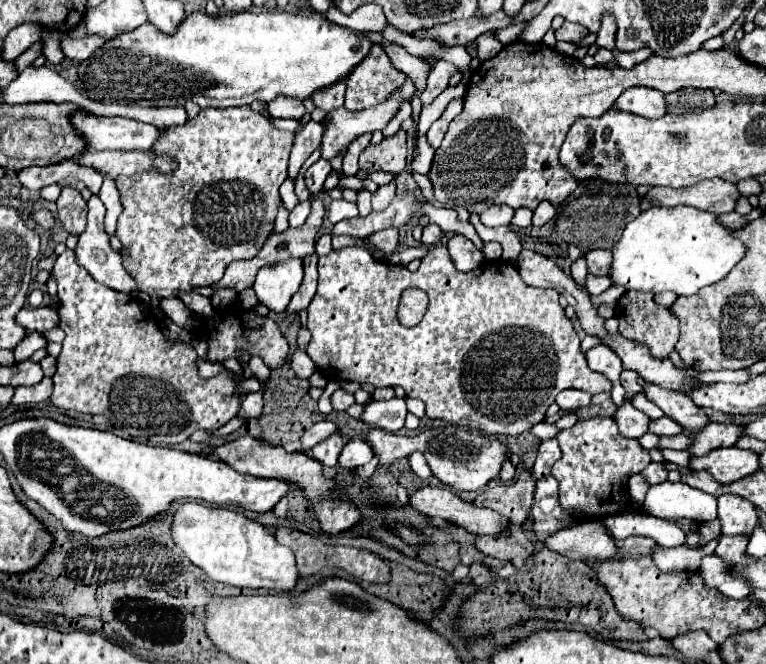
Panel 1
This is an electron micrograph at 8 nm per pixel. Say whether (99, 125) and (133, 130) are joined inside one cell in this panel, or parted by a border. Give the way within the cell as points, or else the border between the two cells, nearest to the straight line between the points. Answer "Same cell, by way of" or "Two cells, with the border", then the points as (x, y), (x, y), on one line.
Same cell, by way of (117, 130)

